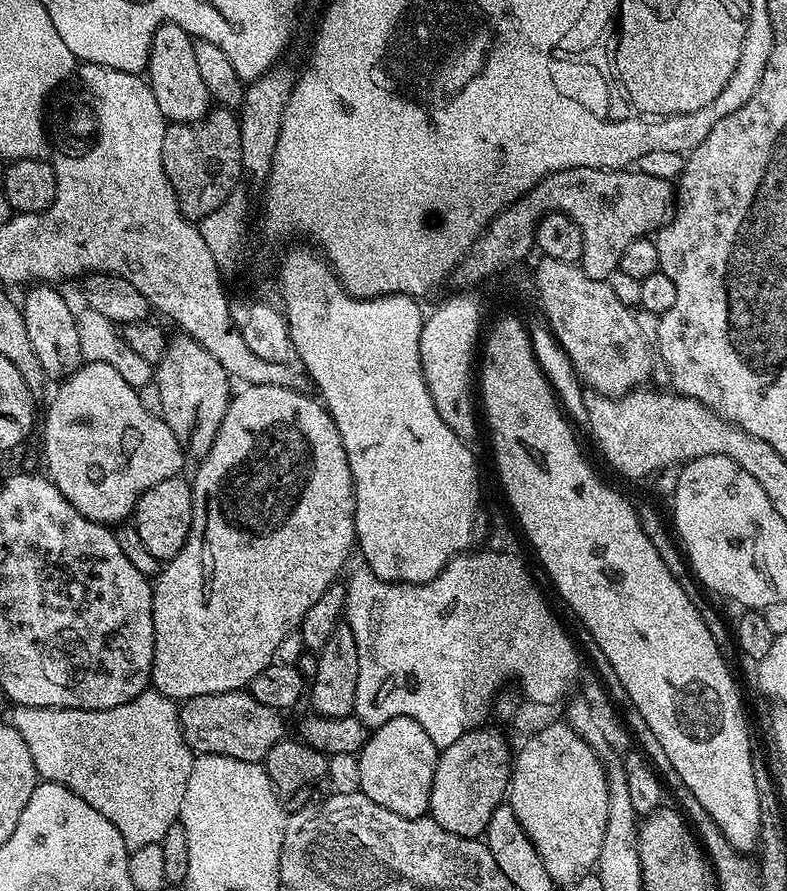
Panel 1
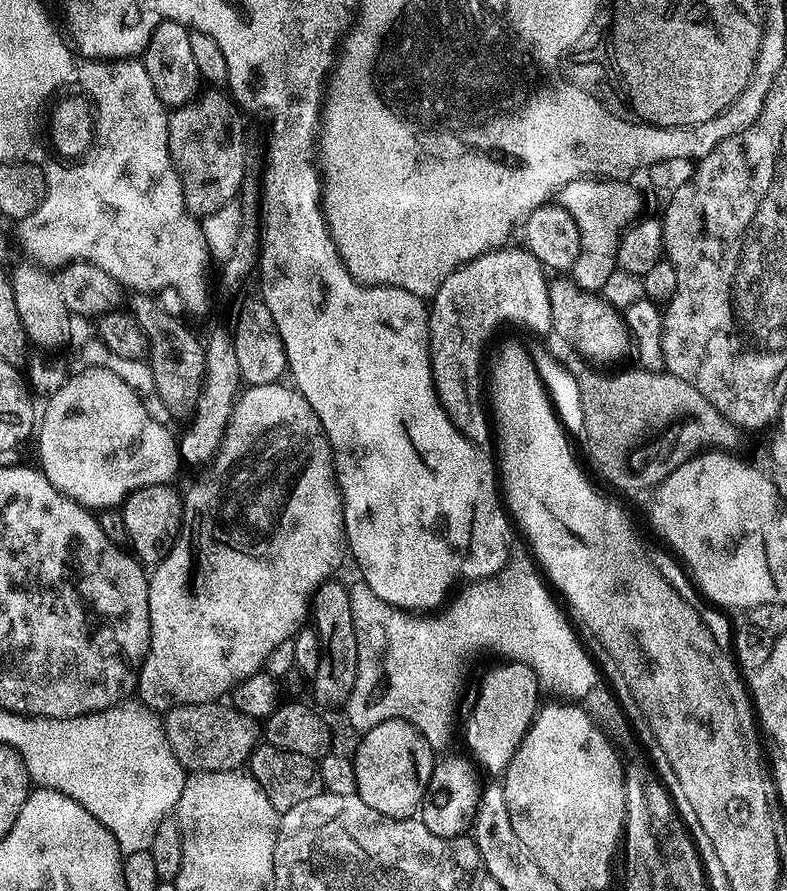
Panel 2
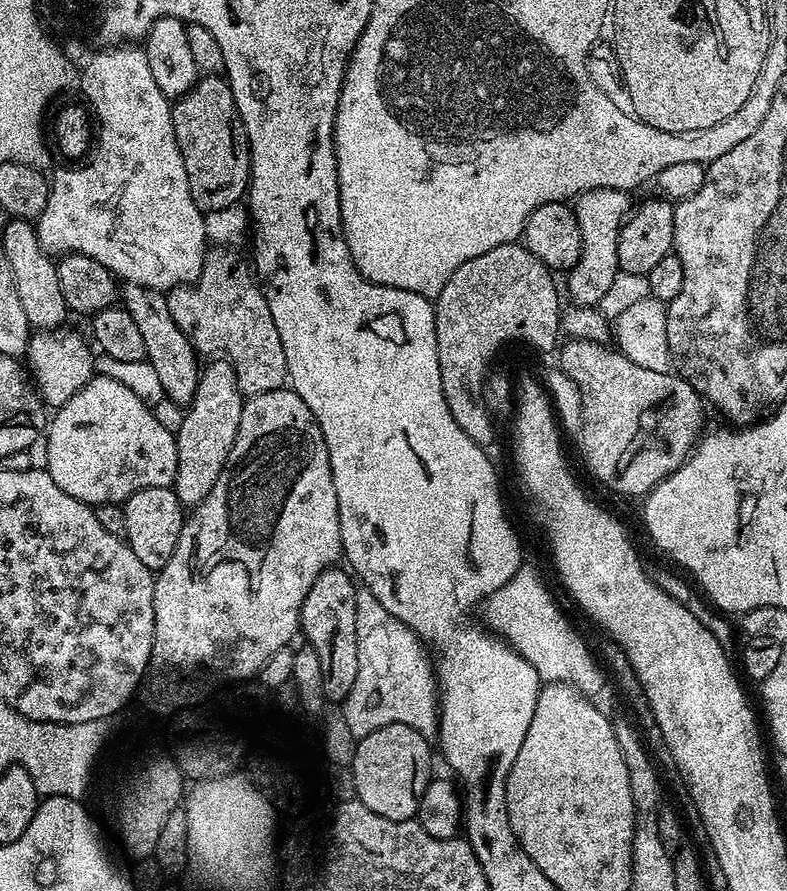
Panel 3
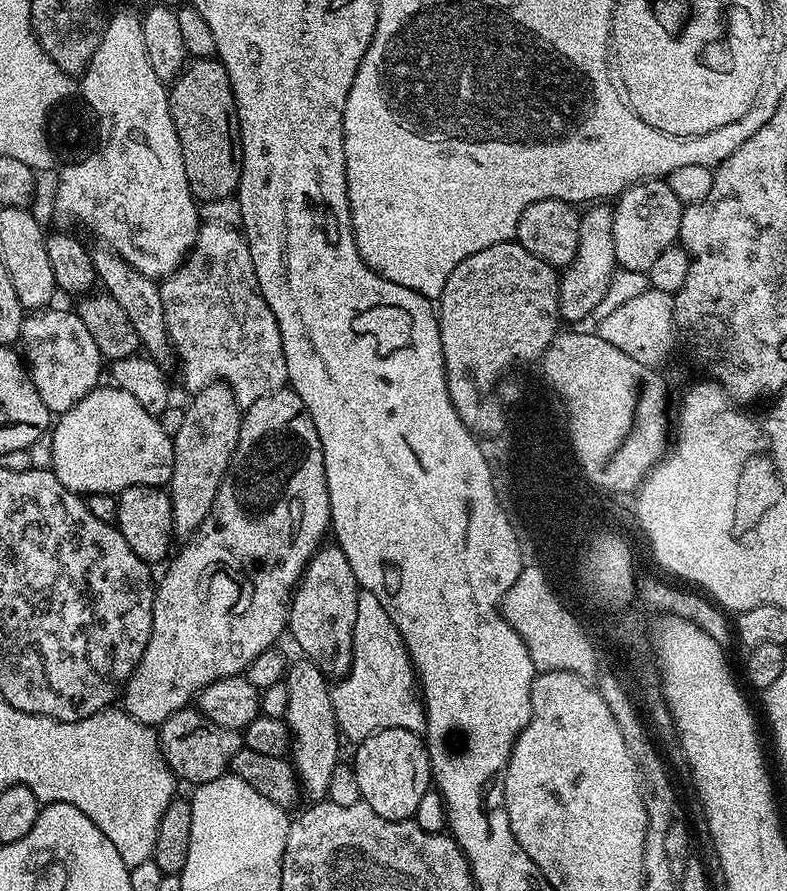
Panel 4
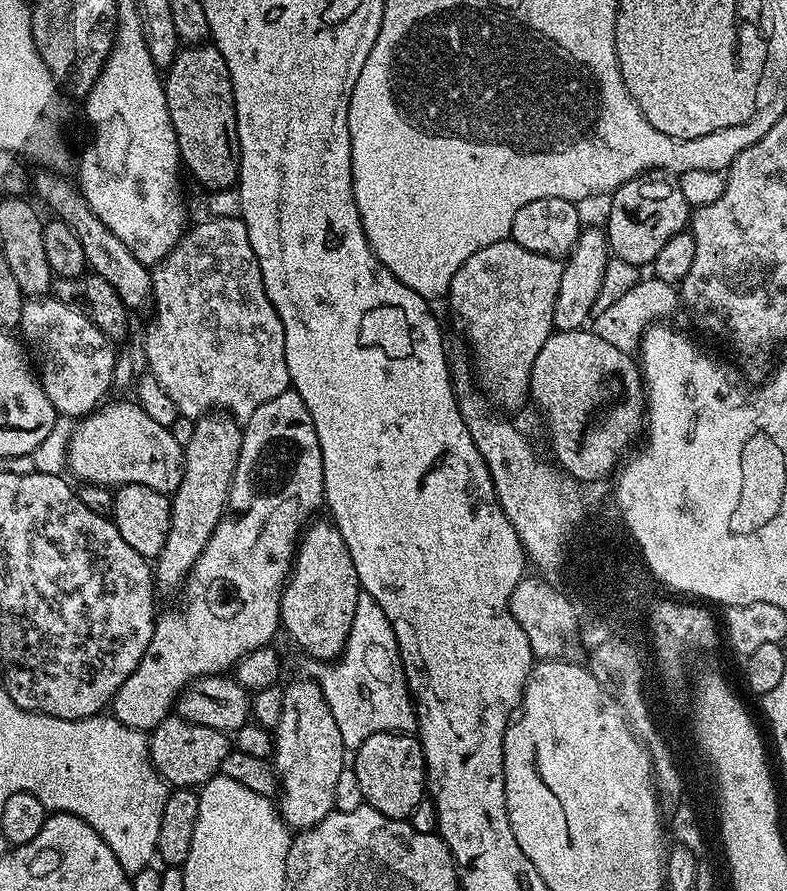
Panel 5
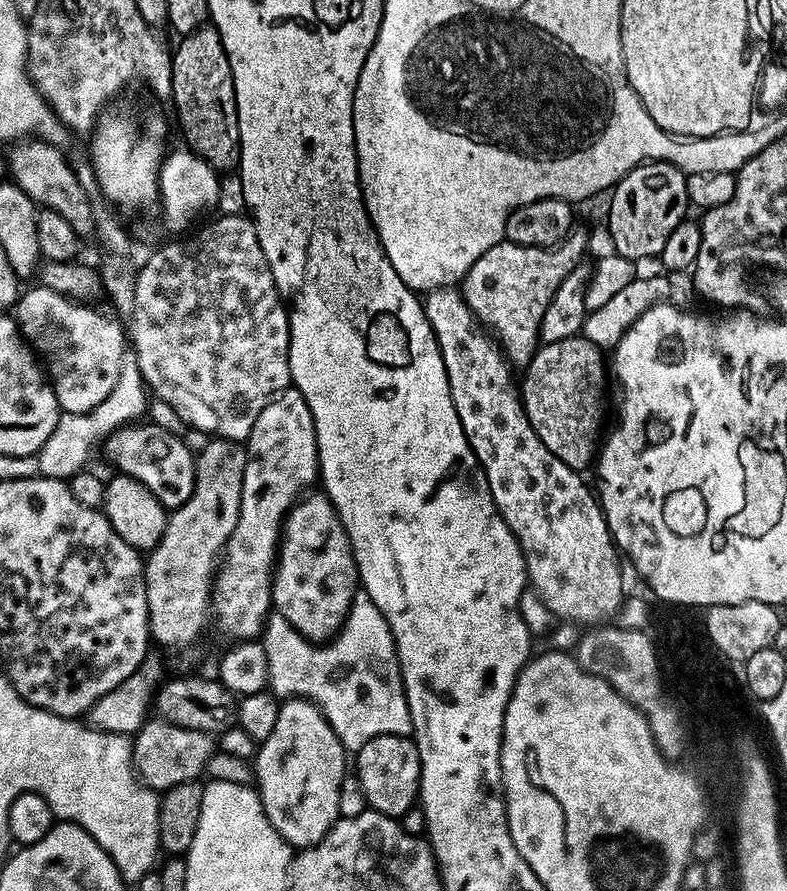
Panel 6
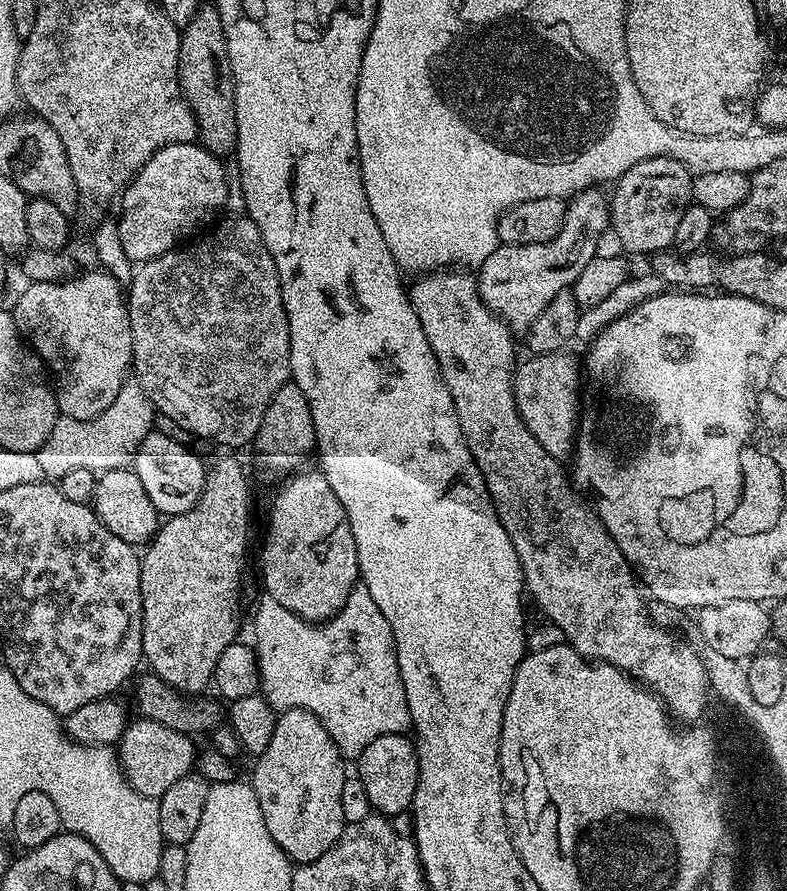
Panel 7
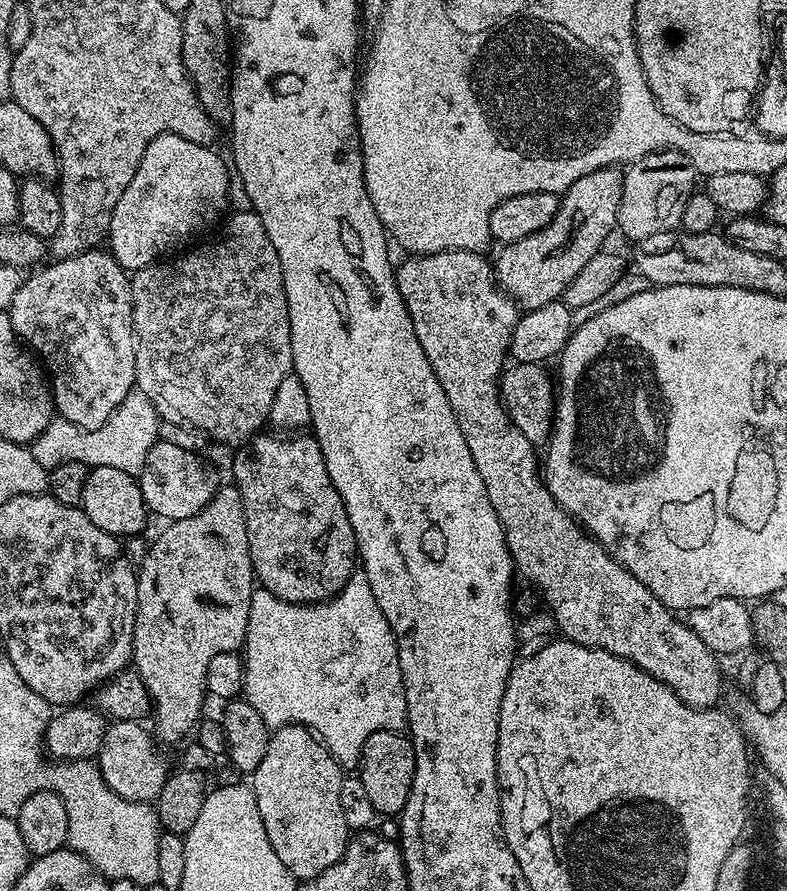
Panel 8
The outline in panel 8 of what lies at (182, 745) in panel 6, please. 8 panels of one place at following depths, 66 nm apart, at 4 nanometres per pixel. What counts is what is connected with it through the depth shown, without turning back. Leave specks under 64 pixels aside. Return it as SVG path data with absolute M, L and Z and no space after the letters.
M112 720L98 753L98 767L106 786L114 790L118 798L139 804L155 801L170 775L167 758L156 749L158 744L153 733L144 727L138 720Z

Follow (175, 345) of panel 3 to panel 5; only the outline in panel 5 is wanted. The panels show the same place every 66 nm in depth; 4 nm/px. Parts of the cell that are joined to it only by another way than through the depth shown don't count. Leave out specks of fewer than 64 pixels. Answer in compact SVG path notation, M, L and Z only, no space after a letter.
M51 170L37 172L40 173L37 176L35 173L34 176L34 192L36 188L37 194L40 195L39 203L41 205L44 203L46 207L52 208L51 215L57 220L66 222L66 226L76 235L78 242L82 242L85 265L95 275L106 278L106 282L110 282L110 286L114 286L114 290L118 290L118 298L122 298L122 302L129 310L147 309L152 295L152 273L149 265L138 262L138 258L134 258L134 254L126 246L126 242L122 242L122 238L113 234L104 225L102 218L98 218L98 214L94 214L94 210L90 210L79 187L73 181L71 184L67 175Z

